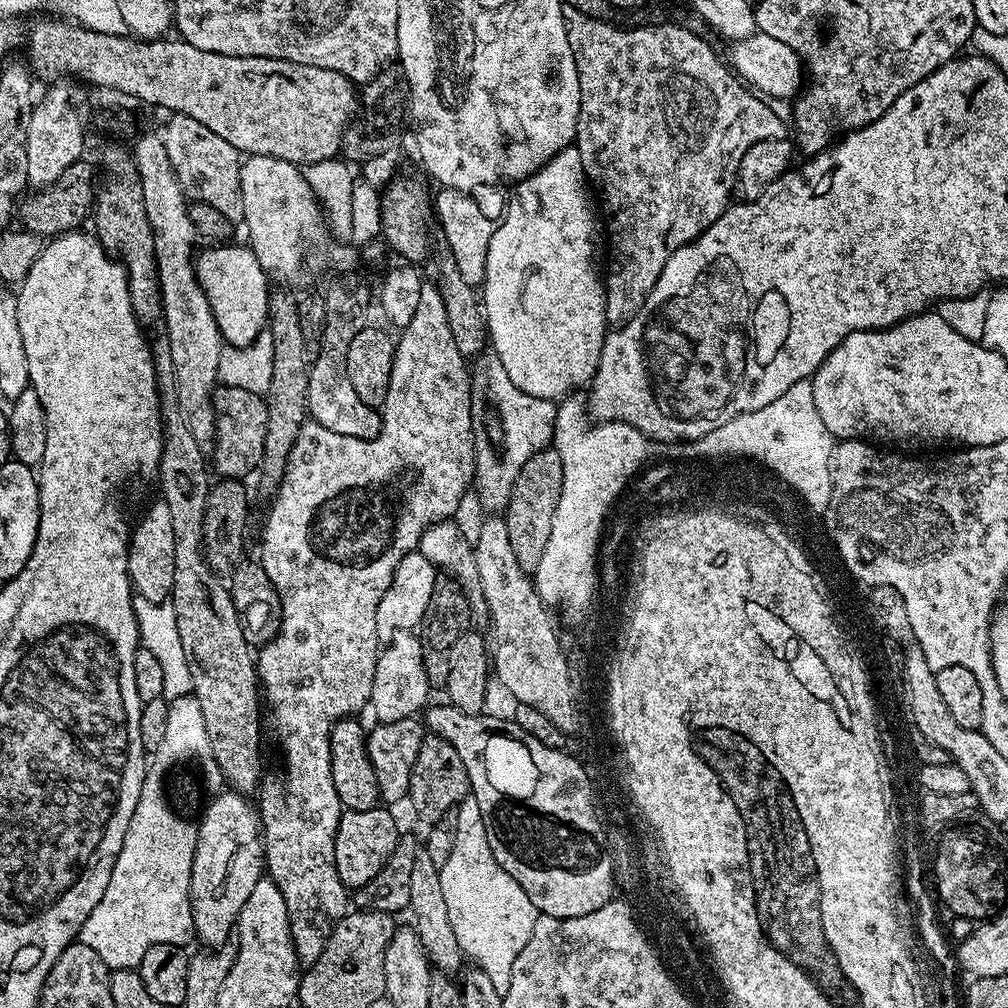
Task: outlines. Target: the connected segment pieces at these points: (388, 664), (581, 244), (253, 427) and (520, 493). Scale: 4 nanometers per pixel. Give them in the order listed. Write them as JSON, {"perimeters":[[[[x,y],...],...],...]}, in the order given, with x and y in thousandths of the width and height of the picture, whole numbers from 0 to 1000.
{"perimeters":[[[[397,627],[386,639],[384,636],[383,642],[373,652],[367,706],[377,716],[410,713],[426,697],[425,687],[427,688],[427,680],[423,673],[423,661],[419,657],[416,630],[409,628],[408,631],[405,627]]],[[[570,145],[559,147],[546,161],[539,163],[533,171],[526,173],[521,179],[515,180],[511,184],[508,195],[504,198],[504,207],[500,210],[500,215],[494,218],[486,236],[485,247],[482,248],[481,274],[478,281],[478,305],[480,307],[480,320],[482,322],[482,333],[486,338],[487,348],[498,359],[502,371],[506,371],[506,379],[514,383],[516,387],[522,387],[524,391],[551,398],[553,395],[563,394],[570,390],[571,385],[575,385],[586,378],[591,364],[595,358],[595,348],[599,342],[601,326],[604,324],[601,315],[601,300],[599,299],[599,283],[597,270],[591,267],[591,258],[587,255],[587,241],[591,238],[591,222],[593,226],[593,214],[583,203],[585,190],[581,186],[581,176],[577,165],[577,153],[573,153]]],[[[218,383],[210,391],[210,405],[214,409],[214,436],[208,444],[208,460],[213,471],[242,474],[245,468],[253,469],[258,463],[260,442],[264,442],[266,404],[262,393],[248,387]]],[[[551,442],[534,446],[520,462],[508,479],[504,502],[498,511],[506,530],[506,543],[514,562],[522,568],[531,568],[538,546],[542,546],[542,534],[546,534],[546,522],[550,518],[552,500],[558,490],[558,454]]]]}

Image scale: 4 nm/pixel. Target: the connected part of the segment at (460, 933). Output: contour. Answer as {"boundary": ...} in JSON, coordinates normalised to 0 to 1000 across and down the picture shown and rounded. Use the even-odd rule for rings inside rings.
{"boundary":[[[462,793],[451,803],[454,812],[454,832],[450,834],[450,843],[446,851],[442,851],[442,859],[437,861],[438,871],[438,888],[442,894],[442,904],[446,906],[446,919],[450,919],[450,931],[454,931],[454,938],[461,949],[470,953],[490,974],[497,985],[506,982],[506,966],[510,962],[510,950],[518,946],[518,938],[526,935],[526,927],[530,923],[533,903],[530,895],[522,891],[522,883],[494,859],[490,847],[486,843],[486,835],[482,835],[482,819],[478,815],[478,804],[474,804],[474,796]]]}

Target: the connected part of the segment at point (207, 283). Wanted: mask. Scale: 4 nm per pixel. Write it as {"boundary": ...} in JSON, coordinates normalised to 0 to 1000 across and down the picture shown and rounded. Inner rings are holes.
{"boundary":[[[206,244],[193,255],[194,274],[198,277],[210,312],[218,324],[219,334],[233,346],[251,341],[266,320],[266,295],[268,275],[256,260],[249,246]]]}

